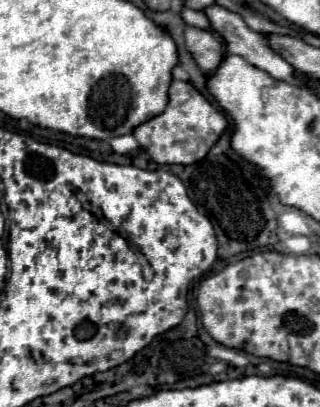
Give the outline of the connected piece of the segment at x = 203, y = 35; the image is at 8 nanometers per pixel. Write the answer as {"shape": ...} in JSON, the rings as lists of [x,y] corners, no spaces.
{"shape":[[[186,28],[186,46],[194,54],[196,64],[204,72],[214,72],[220,62],[224,60],[224,48],[222,44],[214,38],[212,32],[198,30],[198,28]]]}

